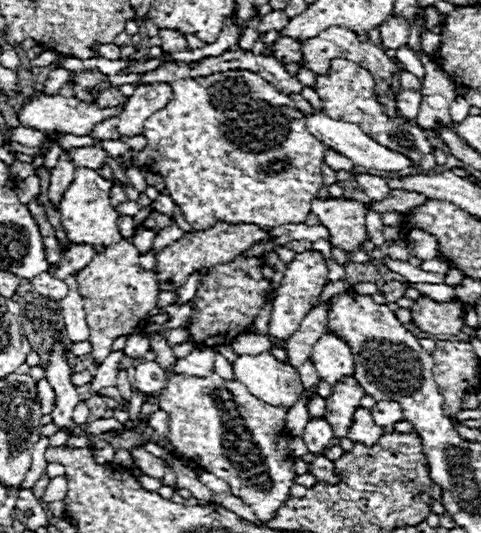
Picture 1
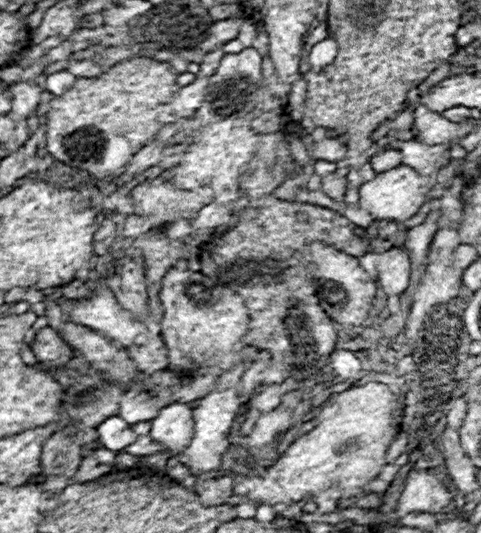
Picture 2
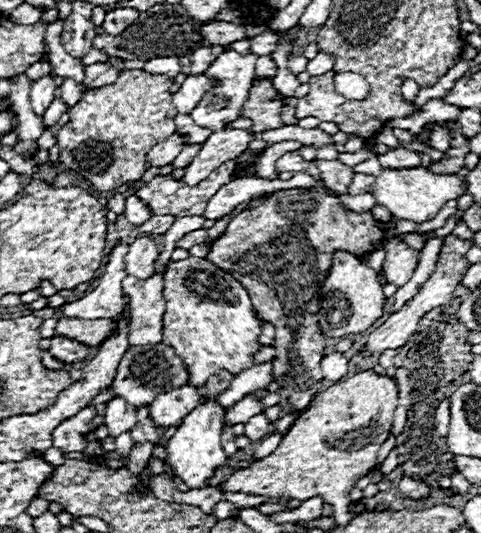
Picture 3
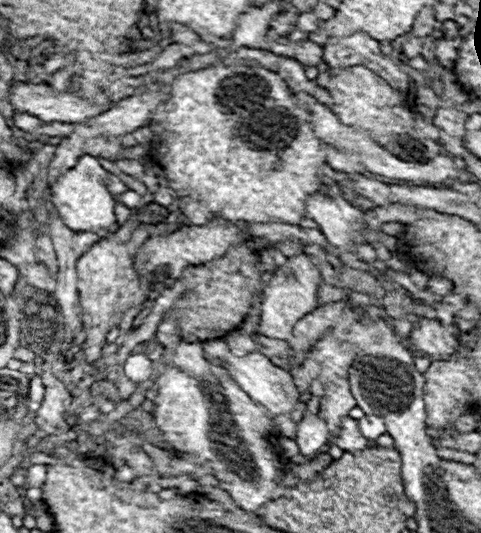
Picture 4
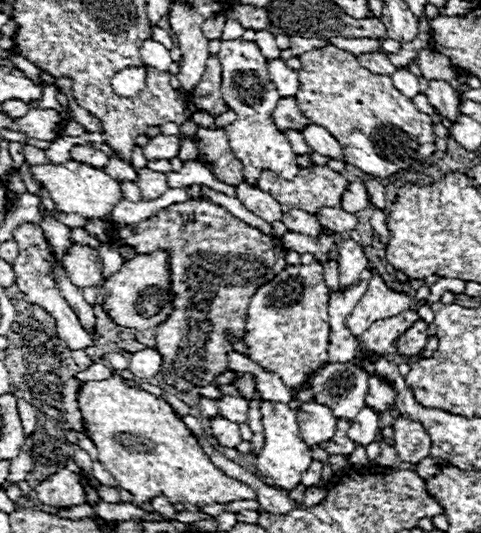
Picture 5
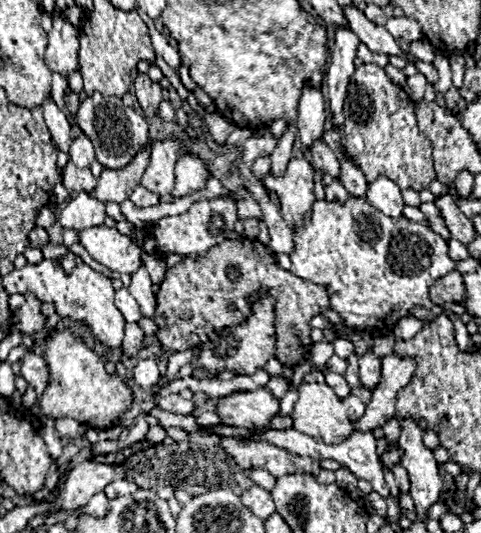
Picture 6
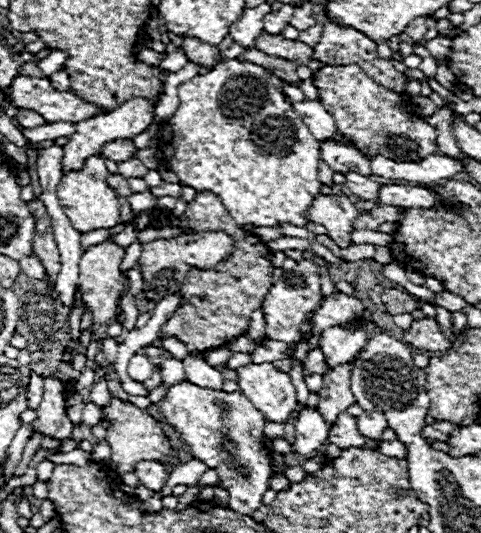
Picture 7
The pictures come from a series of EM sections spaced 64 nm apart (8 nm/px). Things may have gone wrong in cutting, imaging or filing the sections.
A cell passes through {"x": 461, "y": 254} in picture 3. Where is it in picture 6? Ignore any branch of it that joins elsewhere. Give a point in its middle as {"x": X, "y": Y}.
{"x": 278, "y": 461}

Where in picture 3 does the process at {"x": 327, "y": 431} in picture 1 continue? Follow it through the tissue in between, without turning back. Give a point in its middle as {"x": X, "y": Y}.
{"x": 169, "y": 409}

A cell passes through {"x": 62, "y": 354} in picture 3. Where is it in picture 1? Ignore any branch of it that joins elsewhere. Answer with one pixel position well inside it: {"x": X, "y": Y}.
{"x": 437, "y": 319}

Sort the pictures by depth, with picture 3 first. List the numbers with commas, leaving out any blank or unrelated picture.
3, 5, 2, 6, 7, 4, 1

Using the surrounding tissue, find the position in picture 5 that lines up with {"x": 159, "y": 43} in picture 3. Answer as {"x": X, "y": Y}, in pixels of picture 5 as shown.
{"x": 306, "y": 19}

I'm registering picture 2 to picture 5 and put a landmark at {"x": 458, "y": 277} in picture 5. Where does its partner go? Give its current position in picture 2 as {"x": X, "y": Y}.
{"x": 16, "y": 284}

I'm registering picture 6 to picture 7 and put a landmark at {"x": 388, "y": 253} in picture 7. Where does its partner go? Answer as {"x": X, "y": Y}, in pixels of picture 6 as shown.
{"x": 243, "y": 127}

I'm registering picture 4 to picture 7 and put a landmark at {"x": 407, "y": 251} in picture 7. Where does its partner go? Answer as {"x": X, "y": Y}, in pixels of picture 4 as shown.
{"x": 411, "y": 253}

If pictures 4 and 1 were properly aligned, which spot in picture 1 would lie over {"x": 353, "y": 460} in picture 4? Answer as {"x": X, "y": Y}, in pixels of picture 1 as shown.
{"x": 366, "y": 450}

